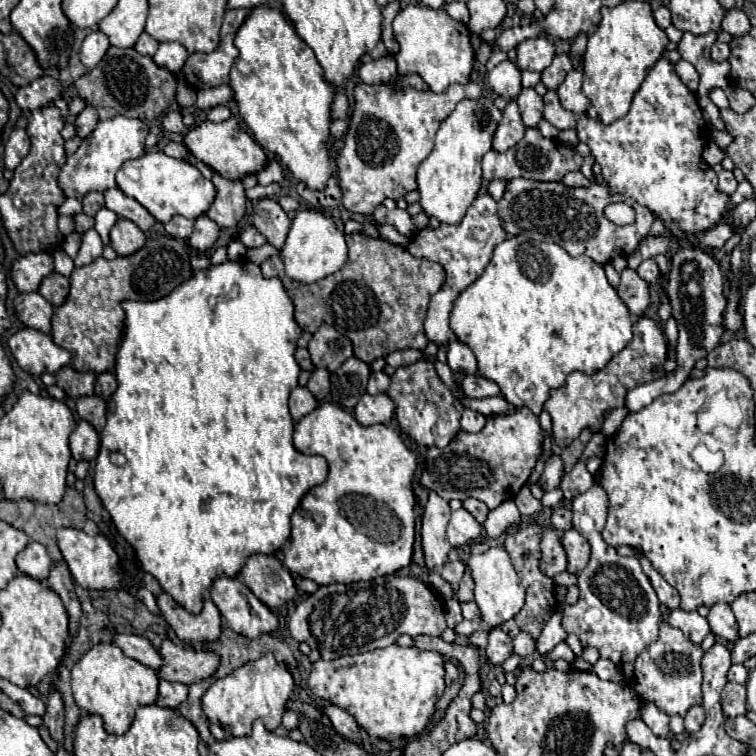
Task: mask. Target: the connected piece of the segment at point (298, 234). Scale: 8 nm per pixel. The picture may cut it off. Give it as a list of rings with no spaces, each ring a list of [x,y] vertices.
[[[301,210],[291,222],[291,230],[287,234],[287,242],[281,250],[281,258],[285,264],[285,274],[291,280],[301,284],[313,284],[329,274],[337,272],[347,262],[347,244],[345,234],[337,230],[335,222],[317,210]]]

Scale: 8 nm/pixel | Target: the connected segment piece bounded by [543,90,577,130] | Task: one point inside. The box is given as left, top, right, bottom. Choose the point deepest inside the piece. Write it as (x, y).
(555, 113)

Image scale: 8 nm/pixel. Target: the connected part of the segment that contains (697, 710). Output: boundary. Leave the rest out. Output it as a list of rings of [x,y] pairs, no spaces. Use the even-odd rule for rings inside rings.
[[[693,706],[687,712],[687,716],[685,716],[685,730],[689,734],[695,734],[703,726],[703,722],[705,722],[705,710],[703,710],[703,706]]]

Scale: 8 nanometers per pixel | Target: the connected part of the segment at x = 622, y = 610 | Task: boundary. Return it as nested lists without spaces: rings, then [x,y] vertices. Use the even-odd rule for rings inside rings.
[[[593,484],[591,490],[579,494],[573,500],[573,528],[585,536],[591,544],[591,560],[585,566],[579,578],[579,600],[575,604],[563,604],[563,618],[561,626],[567,634],[575,634],[581,646],[597,648],[601,658],[611,662],[625,664],[633,662],[649,644],[653,644],[659,636],[659,598],[643,574],[641,564],[637,558],[623,558],[609,546],[601,532],[605,528],[607,518],[607,498],[605,490]]]

